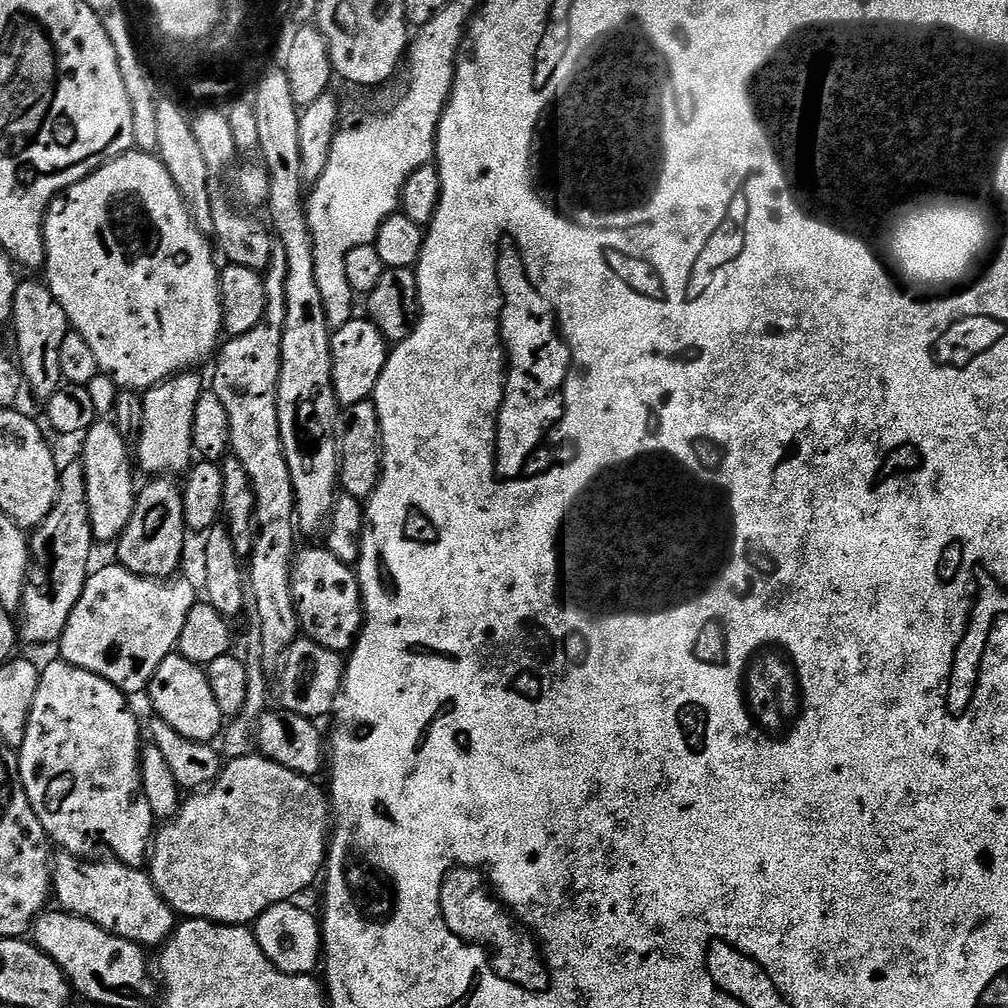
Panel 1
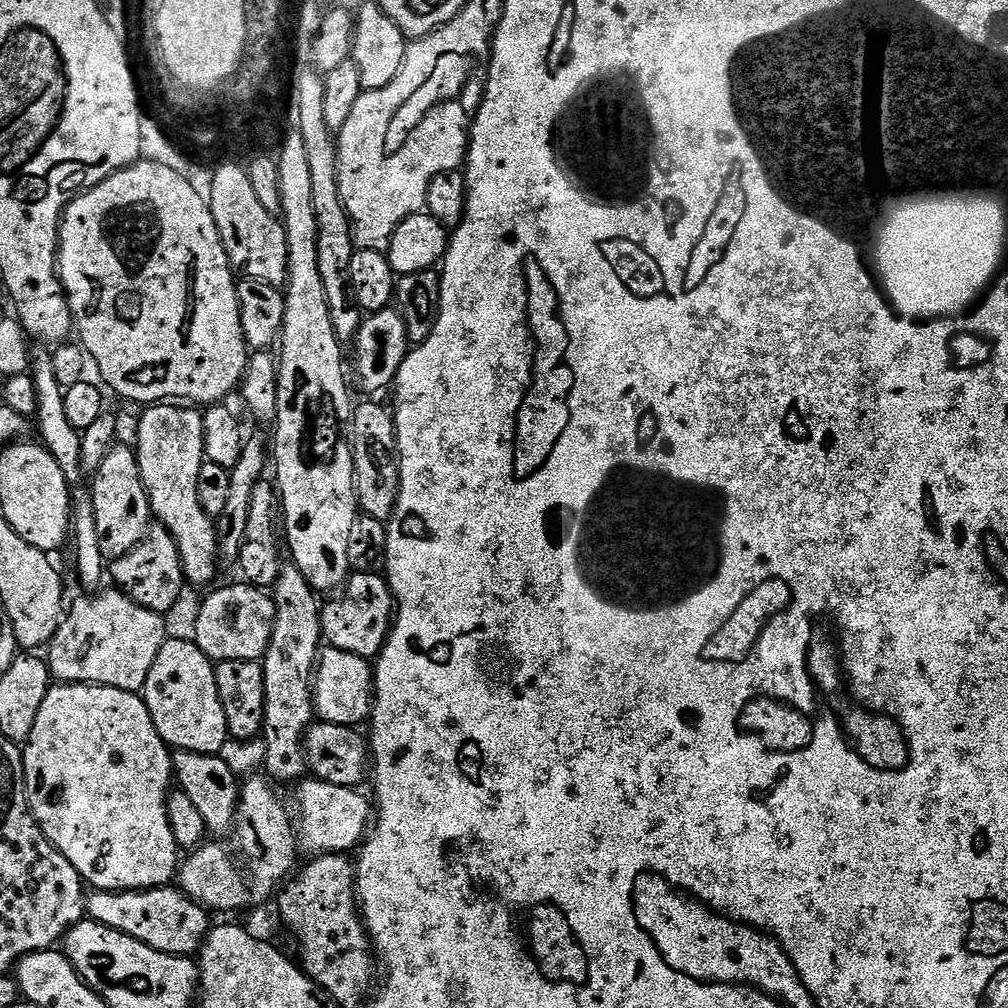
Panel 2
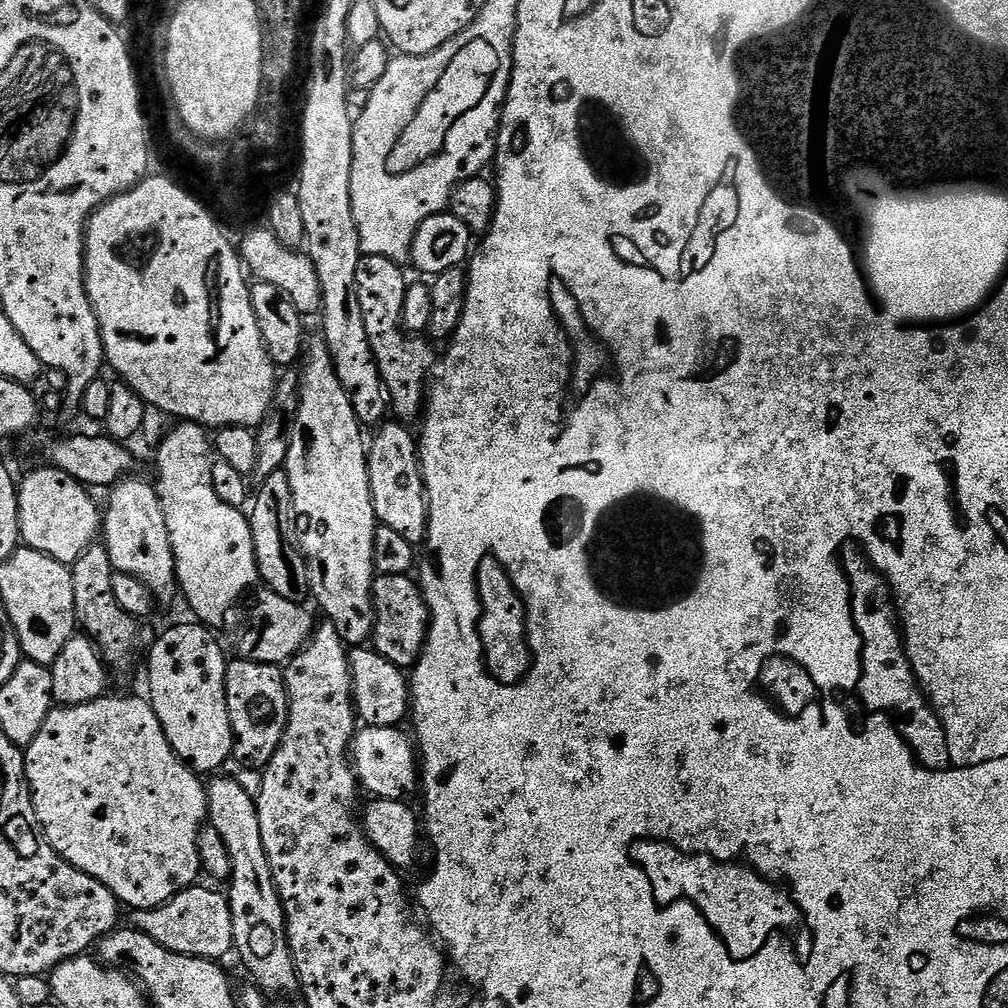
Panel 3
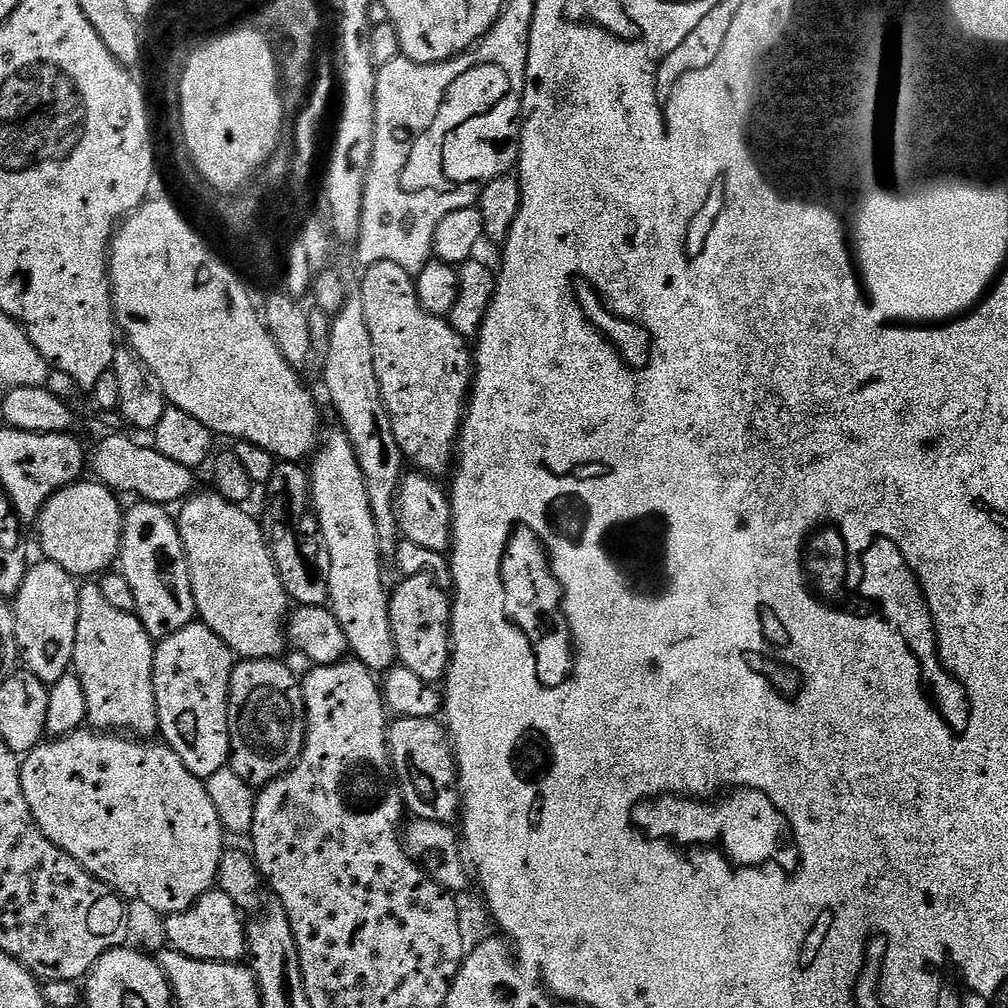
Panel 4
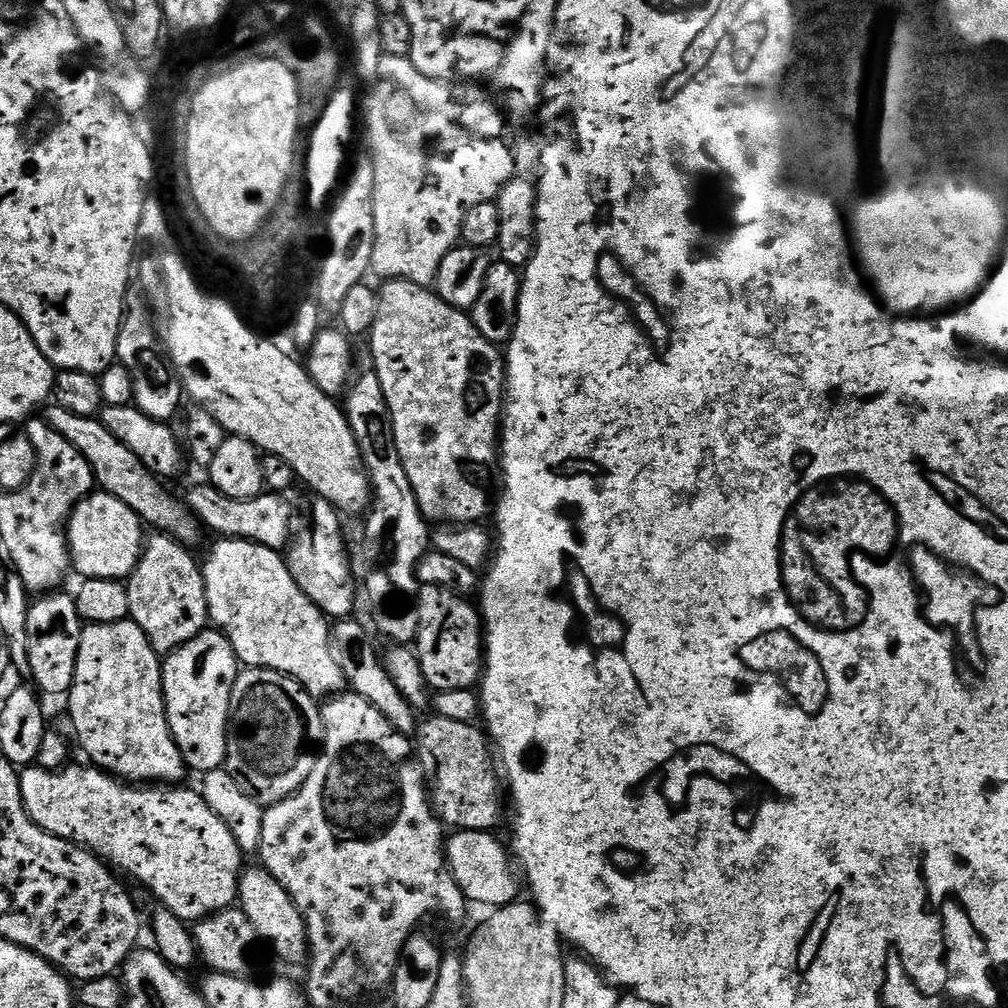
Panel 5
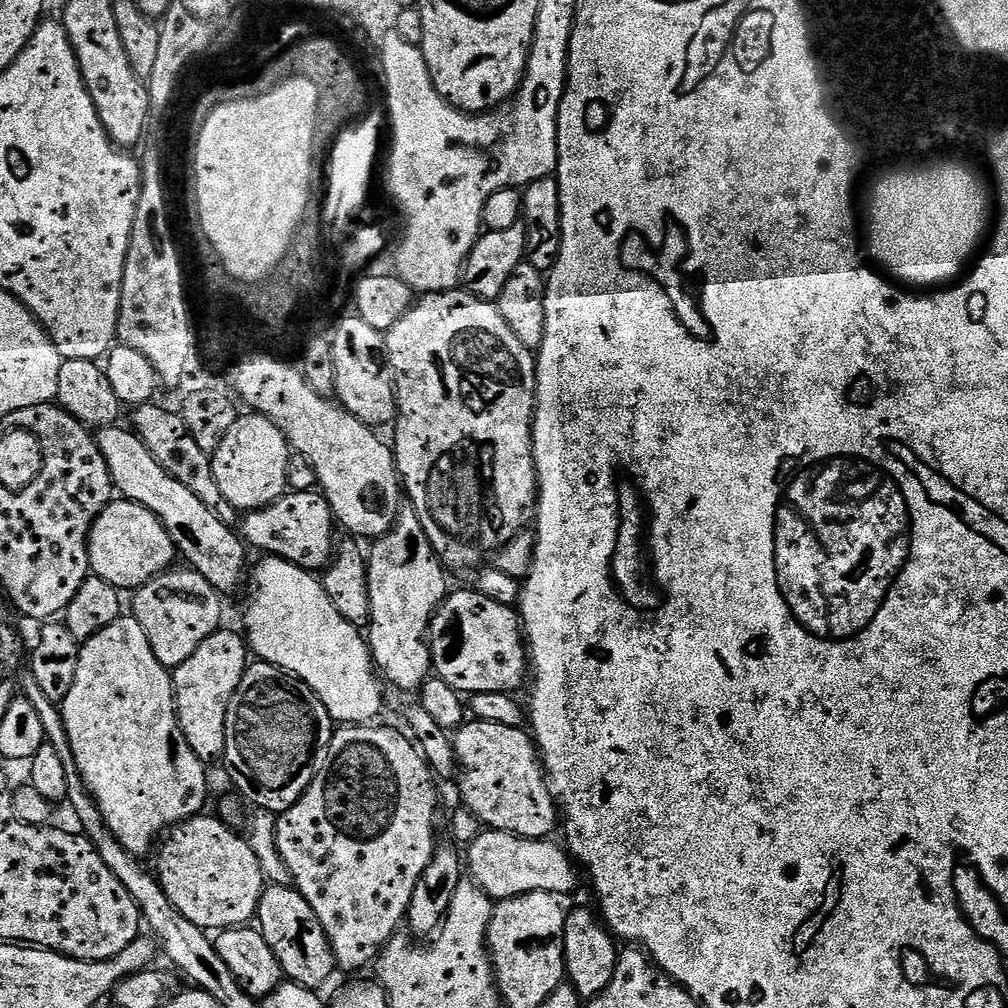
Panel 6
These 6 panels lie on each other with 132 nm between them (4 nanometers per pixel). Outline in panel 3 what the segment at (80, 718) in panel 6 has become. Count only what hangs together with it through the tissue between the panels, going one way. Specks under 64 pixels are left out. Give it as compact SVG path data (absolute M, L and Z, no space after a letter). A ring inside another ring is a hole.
M103 543L91 544L86 551L71 565L72 581L74 582L74 602L76 603L76 618L79 627L94 641L100 649L104 663L109 669L128 672L136 664L140 651L145 651L150 636L144 633L144 628L137 617L126 614L122 606L114 598L113 567L110 554Z

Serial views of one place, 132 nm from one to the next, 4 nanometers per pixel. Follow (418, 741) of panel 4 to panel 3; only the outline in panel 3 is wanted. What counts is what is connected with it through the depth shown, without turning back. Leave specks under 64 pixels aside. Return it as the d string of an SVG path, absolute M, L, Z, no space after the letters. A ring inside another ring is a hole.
M361 727L352 737L350 759L356 770L359 785L378 800L404 800L404 792L417 791L421 783L418 771L418 752L411 735L404 733L403 727L370 728Z

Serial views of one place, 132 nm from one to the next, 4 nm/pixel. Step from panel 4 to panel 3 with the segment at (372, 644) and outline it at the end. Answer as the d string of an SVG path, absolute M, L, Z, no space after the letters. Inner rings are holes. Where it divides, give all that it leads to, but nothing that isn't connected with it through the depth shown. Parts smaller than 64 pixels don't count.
M323 338L307 341L303 364L304 376L302 372L299 377L300 405L292 427L290 450L283 466L283 471L287 472L290 478L290 490L294 498L294 532L295 535L296 532L298 534L296 542L308 566L309 587L313 599L316 598L324 610L323 615L331 620L345 645L359 647L371 639L375 620L372 598L372 586L376 577L373 548L378 521L370 494L366 436L364 440L363 434L360 433L360 419L354 414L348 391L342 386L342 382L338 382L332 355Z

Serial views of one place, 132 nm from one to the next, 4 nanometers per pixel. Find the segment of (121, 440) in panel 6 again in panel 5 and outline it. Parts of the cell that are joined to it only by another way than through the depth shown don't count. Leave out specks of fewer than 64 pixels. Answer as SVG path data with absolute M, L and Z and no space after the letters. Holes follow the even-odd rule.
M52 406L46 415L46 423L75 446L86 462L92 467L92 479L103 491L109 492L114 498L126 502L130 510L134 510L145 525L153 524L156 530L167 534L179 544L189 550L196 550L200 539L206 536L205 529L192 511L189 510L183 499L171 496L163 488L162 480L152 473L137 454L130 450L126 442L120 441L103 422L96 416L74 414L70 410L59 406Z

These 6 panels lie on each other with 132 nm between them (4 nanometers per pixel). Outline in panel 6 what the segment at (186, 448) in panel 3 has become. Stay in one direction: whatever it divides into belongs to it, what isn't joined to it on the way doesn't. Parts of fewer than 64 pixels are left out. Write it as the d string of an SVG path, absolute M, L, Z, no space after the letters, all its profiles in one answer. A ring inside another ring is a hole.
M268 556L260 565L253 567L252 597L248 600L248 609L244 612L244 628L246 643L253 653L256 652L261 661L274 664L284 672L291 672L326 706L330 718L340 726L364 726L384 708L384 692L380 689L381 677L372 658L372 649L363 631L360 632L353 621L348 620L334 606L323 583L316 580L307 568L299 568L279 556Z

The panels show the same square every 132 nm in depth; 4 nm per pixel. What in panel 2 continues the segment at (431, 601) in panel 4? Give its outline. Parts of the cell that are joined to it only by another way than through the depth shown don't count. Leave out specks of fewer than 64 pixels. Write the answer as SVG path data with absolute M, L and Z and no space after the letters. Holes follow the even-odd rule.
M353 571L338 594L332 596L333 600L320 609L324 640L333 648L358 654L369 662L375 661L384 649L396 615L396 599L392 596L392 588L383 575L376 575L375 571Z

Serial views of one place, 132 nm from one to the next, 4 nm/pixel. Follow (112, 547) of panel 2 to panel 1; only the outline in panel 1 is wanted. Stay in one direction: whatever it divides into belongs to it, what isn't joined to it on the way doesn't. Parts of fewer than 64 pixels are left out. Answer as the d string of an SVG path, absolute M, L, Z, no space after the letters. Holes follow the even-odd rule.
M108 418L97 419L96 423L83 433L84 440L84 457L82 463L84 465L84 473L86 474L86 498L90 506L90 522L92 523L93 541L111 545L119 540L120 535L126 530L126 526L130 522L130 518L136 509L136 497L138 495L138 483L132 477L132 468L134 472L134 460L130 455L130 444L126 441L125 433L116 427L115 423Z

